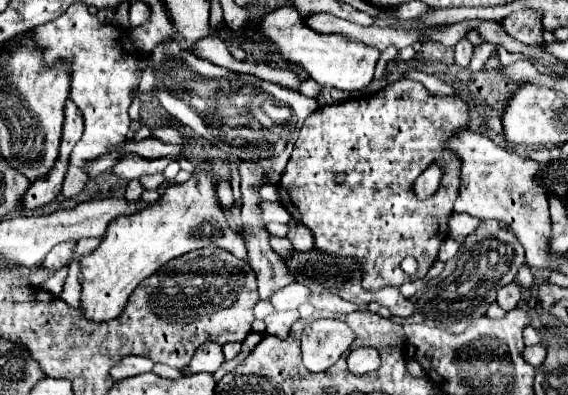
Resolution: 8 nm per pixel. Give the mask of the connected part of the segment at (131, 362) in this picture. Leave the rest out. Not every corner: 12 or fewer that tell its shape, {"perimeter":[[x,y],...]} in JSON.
{"perimeter":[[123,357],[111,377],[125,379],[151,371],[153,363],[145,357]]}

